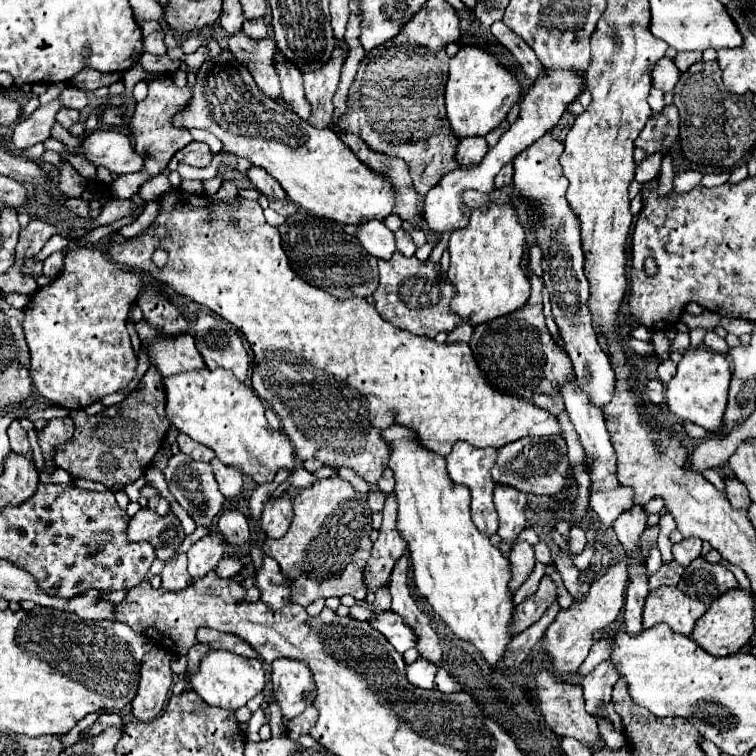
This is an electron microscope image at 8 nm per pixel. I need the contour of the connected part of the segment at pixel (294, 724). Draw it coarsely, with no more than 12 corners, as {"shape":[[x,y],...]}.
{"shape":[[315,706],[289,720],[285,734],[293,740],[309,734],[319,716]]}

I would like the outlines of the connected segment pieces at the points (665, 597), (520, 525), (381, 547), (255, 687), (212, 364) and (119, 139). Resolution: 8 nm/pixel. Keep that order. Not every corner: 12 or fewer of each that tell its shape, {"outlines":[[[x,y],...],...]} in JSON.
{"outlines":[[[677,586],[651,590],[643,606],[643,628],[669,624],[689,636],[705,604]],[[495,488],[501,542],[527,528],[527,494]],[[389,494],[379,538],[363,572],[367,590],[389,584],[407,542],[397,530],[395,498]],[[209,650],[189,674],[205,704],[237,710],[265,686],[259,660]],[[199,312],[191,326],[207,368],[247,378],[249,356],[239,332]],[[99,130],[81,144],[95,166],[113,174],[143,168],[143,156],[119,130]]]}

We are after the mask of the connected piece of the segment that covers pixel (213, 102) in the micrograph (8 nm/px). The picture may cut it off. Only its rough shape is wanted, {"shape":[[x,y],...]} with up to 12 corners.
{"shape":[[227,48],[173,126],[203,128],[293,204],[383,220],[397,194],[331,128],[257,88]]}

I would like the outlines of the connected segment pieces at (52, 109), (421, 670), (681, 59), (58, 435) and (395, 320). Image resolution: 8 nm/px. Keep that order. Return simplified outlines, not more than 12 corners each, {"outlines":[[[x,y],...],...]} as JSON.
{"outlines":[[[59,98],[39,106],[15,126],[17,148],[47,140]],[[417,658],[405,668],[407,680],[417,688],[433,688],[437,666]],[[677,52],[673,58],[679,72],[701,60],[701,52]],[[71,416],[49,420],[37,434],[43,456],[53,472],[55,446],[75,432]],[[379,260],[383,320],[435,338],[463,322],[439,264]]]}

